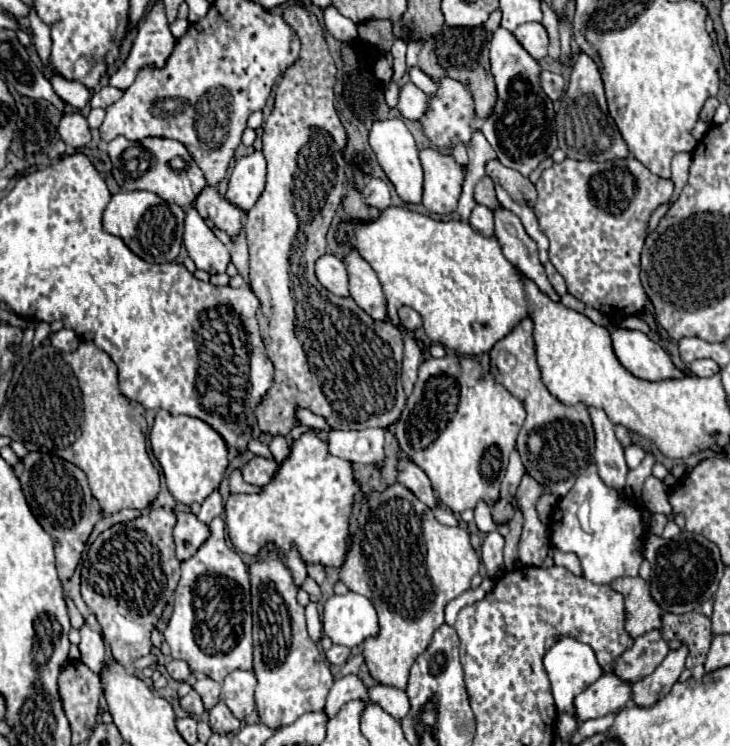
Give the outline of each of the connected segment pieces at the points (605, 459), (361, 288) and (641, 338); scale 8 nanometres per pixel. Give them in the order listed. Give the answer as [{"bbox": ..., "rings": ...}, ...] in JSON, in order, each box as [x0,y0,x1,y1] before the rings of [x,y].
[{"bbox":[588,405,628,489],"rings":[[[590,405],[588,413],[592,417],[594,433],[596,433],[594,461],[598,465],[598,473],[602,481],[606,481],[608,485],[614,485],[614,489],[624,489],[628,465],[624,461],[624,449],[622,445],[618,445],[618,439],[614,437],[614,423],[598,407]]]},{"bbox":[344,251,388,321],"rings":[[[350,251],[350,255],[344,259],[348,265],[348,277],[350,277],[350,297],[362,307],[370,317],[384,321],[388,317],[386,311],[386,297],[382,291],[382,283],[374,269],[358,257],[358,253]]]},{"bbox":[610,329,684,381],"rings":[[[614,329],[610,331],[610,339],[618,361],[640,379],[660,381],[684,375],[672,365],[670,355],[642,331]]]}]

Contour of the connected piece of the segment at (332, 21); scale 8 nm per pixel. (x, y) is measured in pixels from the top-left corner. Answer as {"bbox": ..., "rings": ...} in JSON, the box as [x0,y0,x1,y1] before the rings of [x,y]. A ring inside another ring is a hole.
{"bbox":[324,7,358,41],"rings":[[[326,7],[324,9],[324,25],[340,41],[354,41],[356,35],[358,35],[356,33],[358,27],[350,19],[340,15],[334,7]]]}

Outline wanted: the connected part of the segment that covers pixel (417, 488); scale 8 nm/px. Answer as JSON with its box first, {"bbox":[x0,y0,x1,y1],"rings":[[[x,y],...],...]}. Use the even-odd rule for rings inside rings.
{"bbox":[398,453,438,507],"rings":[[[400,453],[400,475],[398,475],[398,481],[404,483],[422,503],[426,503],[428,507],[438,507],[438,501],[436,501],[436,493],[430,485],[430,479],[426,477],[426,473],[416,467],[414,463],[410,463],[410,459]]]}

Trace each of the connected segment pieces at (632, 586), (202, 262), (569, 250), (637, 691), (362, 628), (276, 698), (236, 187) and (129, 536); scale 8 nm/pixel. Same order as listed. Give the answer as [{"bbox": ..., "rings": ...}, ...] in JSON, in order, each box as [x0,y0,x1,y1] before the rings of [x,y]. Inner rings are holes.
[{"bbox":[612,577,660,639],"rings":[[[622,577],[612,581],[612,587],[624,597],[626,633],[636,639],[660,627],[660,607],[650,597],[648,583],[640,577]]]},{"bbox":[184,207,230,275],"rings":[[[190,207],[186,211],[184,245],[198,269],[204,269],[212,275],[226,271],[226,267],[230,263],[230,251],[214,235],[214,231],[206,225],[206,221],[198,215],[198,211],[194,207]]]},{"bbox":[534,157,674,315],"rings":[[[626,157],[626,159],[618,159],[618,161],[606,161],[606,163],[594,163],[594,161],[574,161],[574,159],[564,159],[562,163],[554,163],[550,169],[546,169],[542,173],[542,177],[538,179],[536,183],[536,191],[538,191],[538,201],[534,205],[534,211],[536,211],[536,217],[540,221],[540,229],[546,233],[546,237],[550,239],[550,261],[552,265],[558,269],[558,273],[564,277],[566,285],[568,285],[568,293],[574,295],[576,299],[584,301],[586,305],[590,305],[592,309],[598,309],[600,313],[606,313],[606,315],[636,315],[644,309],[644,305],[648,303],[648,297],[642,289],[642,283],[640,283],[640,253],[642,253],[642,247],[644,247],[644,241],[648,237],[648,221],[650,221],[650,215],[654,213],[654,209],[658,205],[662,205],[664,201],[668,201],[672,197],[672,191],[674,191],[674,185],[670,179],[662,179],[658,175],[652,175],[640,161],[636,161],[634,157]],[[598,175],[598,187],[592,185],[594,177]]]},{"bbox":[632,643,688,707],"rings":[[[682,643],[680,649],[668,651],[664,661],[656,667],[656,671],[638,683],[632,685],[632,699],[636,705],[650,707],[658,697],[664,697],[672,685],[678,681],[680,673],[684,671],[684,661],[688,657],[688,647]]]},{"bbox":[322,591,378,647],"rings":[[[348,591],[346,595],[332,595],[330,599],[326,599],[322,609],[322,623],[324,623],[324,633],[334,643],[346,645],[346,647],[360,645],[368,635],[378,633],[378,617],[376,617],[372,601],[354,591]]]},{"bbox":[248,549,332,727],"rings":[[[276,549],[248,567],[252,585],[252,619],[254,619],[254,673],[258,679],[256,707],[262,723],[284,727],[294,723],[302,713],[320,711],[326,705],[332,673],[318,645],[306,631],[304,607],[298,603],[298,585],[292,571]]]},{"bbox":[226,151,266,211],"rings":[[[252,151],[250,155],[236,159],[236,167],[228,181],[226,197],[242,211],[248,211],[250,207],[254,207],[260,193],[264,191],[264,183],[266,183],[264,153]]]},{"bbox":[82,507,180,669],"rings":[[[152,507],[148,513],[132,521],[118,523],[102,531],[98,539],[90,545],[86,559],[82,561],[82,599],[96,615],[102,627],[102,635],[112,647],[112,657],[120,661],[126,669],[132,669],[138,657],[150,653],[152,649],[150,633],[156,627],[180,579],[180,561],[174,555],[174,539],[172,539],[174,525],[176,525],[176,511],[164,507]]]}]

